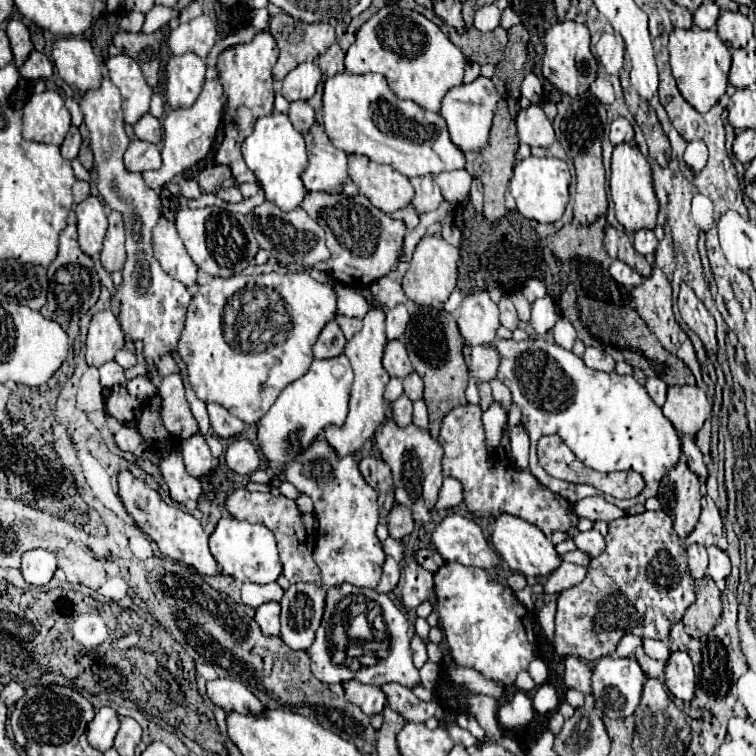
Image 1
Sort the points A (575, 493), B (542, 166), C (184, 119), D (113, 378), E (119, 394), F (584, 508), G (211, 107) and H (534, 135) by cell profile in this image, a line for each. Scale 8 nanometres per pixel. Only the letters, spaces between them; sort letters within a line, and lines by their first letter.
A
B
C G
D
E
F
H

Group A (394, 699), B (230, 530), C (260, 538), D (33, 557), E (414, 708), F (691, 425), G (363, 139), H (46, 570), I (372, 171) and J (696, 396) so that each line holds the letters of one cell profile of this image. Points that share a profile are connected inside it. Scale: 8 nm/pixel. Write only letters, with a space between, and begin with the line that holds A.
A E
B C
D H
F J
G
I

